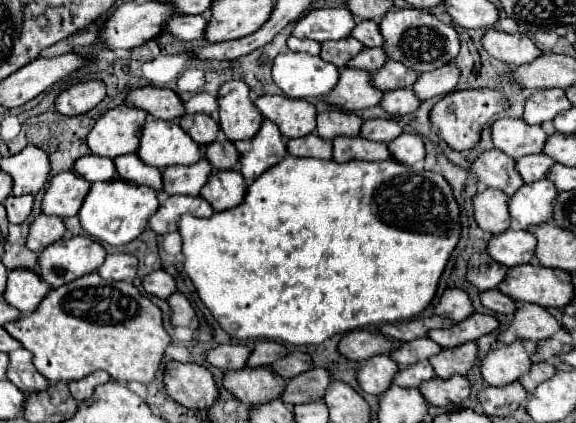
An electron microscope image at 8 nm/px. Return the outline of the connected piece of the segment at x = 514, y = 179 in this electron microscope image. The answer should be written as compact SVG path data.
M496 148L478 154L468 172L480 184L502 190L508 196L512 196L512 192L516 192L516 188L522 184L522 178L514 168L514 160Z

